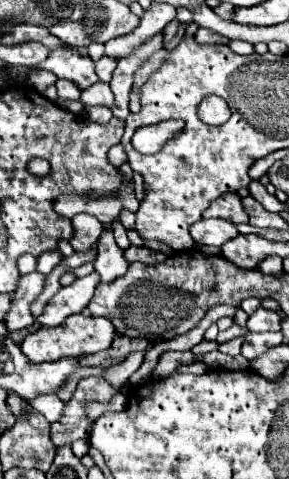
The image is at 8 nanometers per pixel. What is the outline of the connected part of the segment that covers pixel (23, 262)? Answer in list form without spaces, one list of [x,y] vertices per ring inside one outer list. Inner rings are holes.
[[[22,254],[18,258],[18,272],[28,274],[28,272],[34,272],[34,270],[36,270],[36,258],[32,254]]]

